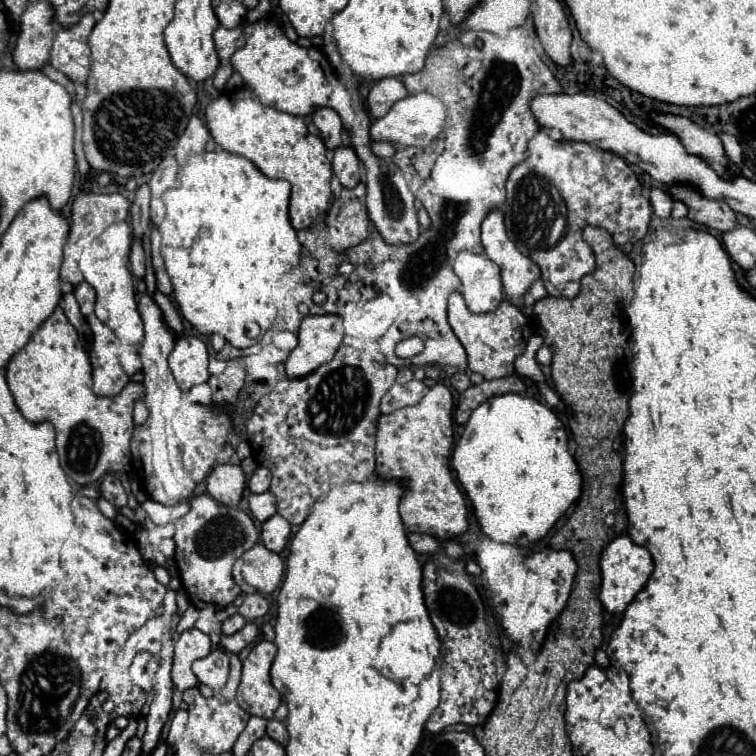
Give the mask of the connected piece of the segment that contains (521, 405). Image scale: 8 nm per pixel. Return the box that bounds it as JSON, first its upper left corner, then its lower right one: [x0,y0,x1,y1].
[452,393,582,547]

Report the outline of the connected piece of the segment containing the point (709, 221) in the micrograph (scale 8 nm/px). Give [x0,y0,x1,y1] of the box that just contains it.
[670,185,738,231]

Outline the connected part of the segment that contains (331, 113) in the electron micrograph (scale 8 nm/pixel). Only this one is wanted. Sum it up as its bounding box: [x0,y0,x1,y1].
[312,107,342,149]

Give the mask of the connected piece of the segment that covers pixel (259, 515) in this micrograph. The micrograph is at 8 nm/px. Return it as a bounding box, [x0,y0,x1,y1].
[250,491,276,521]

